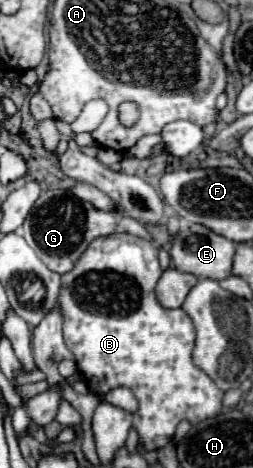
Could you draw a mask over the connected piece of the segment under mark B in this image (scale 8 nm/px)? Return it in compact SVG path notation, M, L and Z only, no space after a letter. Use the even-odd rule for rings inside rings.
M110 234L92 240L76 266L68 274L62 274L62 290L58 298L64 320L64 340L68 350L74 354L78 368L82 370L82 380L96 396L106 396L118 386L134 392L138 400L138 412L134 412L132 428L138 432L138 444L146 450L164 448L174 438L176 426L182 420L198 424L206 418L218 416L224 398L224 392L218 390L218 386L214 386L214 382L192 362L196 330L190 316L182 308L168 310L158 304L154 288L160 280L160 274L158 248L154 242L132 234Z

